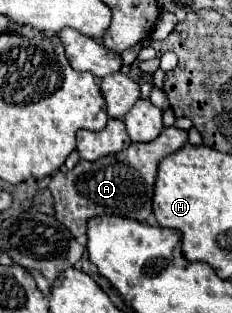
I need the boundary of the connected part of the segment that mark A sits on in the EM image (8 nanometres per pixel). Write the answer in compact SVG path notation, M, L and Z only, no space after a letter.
M170 126L164 128L152 142L132 142L124 152L110 154L96 162L80 160L72 170L56 172L56 176L52 174L48 190L54 198L54 218L68 226L74 236L86 234L86 224L90 218L106 214L146 222L152 214L152 186L158 162L164 156L180 150L186 144L186 136L186 130Z

